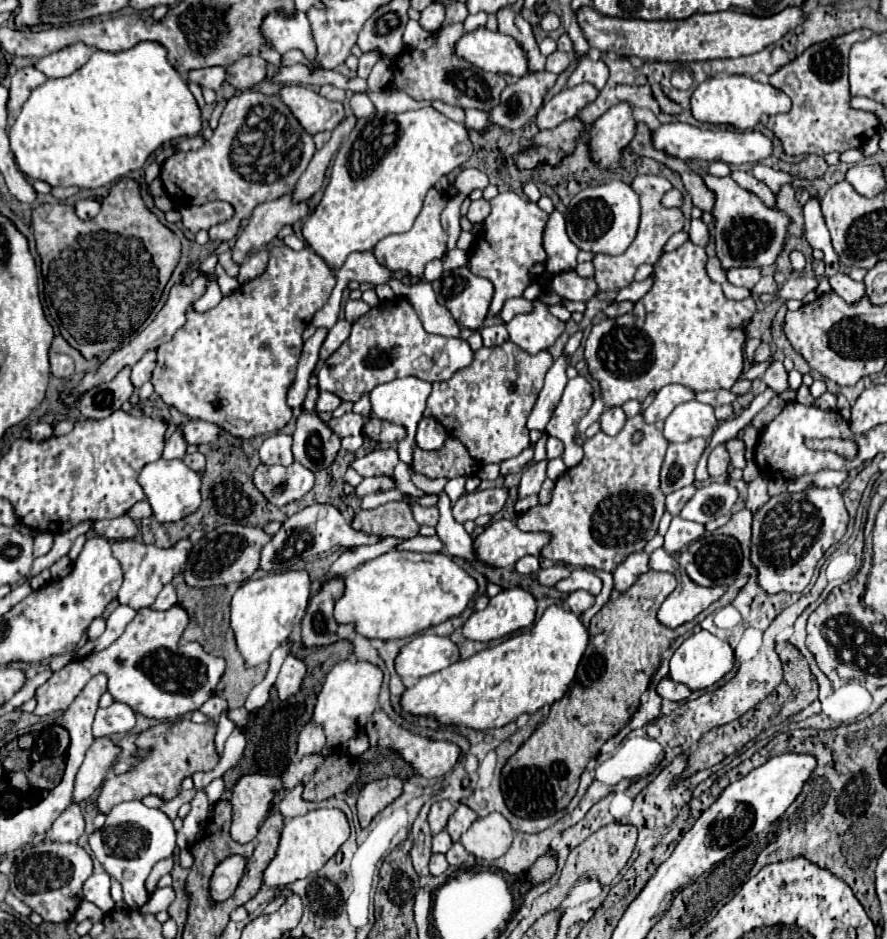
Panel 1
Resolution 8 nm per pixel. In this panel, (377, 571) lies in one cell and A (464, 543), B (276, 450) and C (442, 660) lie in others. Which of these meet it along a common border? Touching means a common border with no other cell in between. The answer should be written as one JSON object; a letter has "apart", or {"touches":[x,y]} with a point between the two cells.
{"A":{"touches":[447,554]},"B":"apart","C":{"touches":[417,634]}}

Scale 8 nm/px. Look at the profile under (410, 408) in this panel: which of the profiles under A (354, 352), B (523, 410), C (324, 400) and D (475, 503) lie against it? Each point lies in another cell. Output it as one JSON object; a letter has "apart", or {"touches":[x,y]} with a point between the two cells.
{"A":{"touches":[398,378]},"B":{"touches":[426,400]},"C":"apart","D":"apart"}

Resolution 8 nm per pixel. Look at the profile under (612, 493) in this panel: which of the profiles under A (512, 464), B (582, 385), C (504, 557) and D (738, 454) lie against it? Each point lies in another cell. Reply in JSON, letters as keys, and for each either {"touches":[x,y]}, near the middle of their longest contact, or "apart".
{"A":"apart","B":{"touches":[581,459]},"C":{"touches":[534,531]},"D":"apart"}

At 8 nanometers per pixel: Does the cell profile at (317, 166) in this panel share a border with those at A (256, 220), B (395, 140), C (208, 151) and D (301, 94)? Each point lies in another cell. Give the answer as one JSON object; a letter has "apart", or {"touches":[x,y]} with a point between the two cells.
{"A":{"touches":[297,201]},"B":{"touches":[344,140]},"C":{"touches":[303,171]},"D":{"touches":[341,121]}}

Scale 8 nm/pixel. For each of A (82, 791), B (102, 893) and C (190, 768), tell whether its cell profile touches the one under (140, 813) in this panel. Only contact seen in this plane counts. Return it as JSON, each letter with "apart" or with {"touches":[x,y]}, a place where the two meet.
{"A":"apart","B":{"touches":[108,873]},"C":{"touches":[124,801]}}

